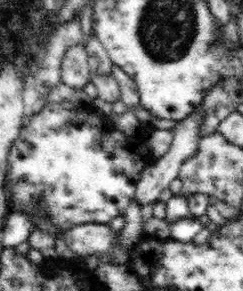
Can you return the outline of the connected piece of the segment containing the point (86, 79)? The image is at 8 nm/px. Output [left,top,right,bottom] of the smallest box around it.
[60,42,91,98]

